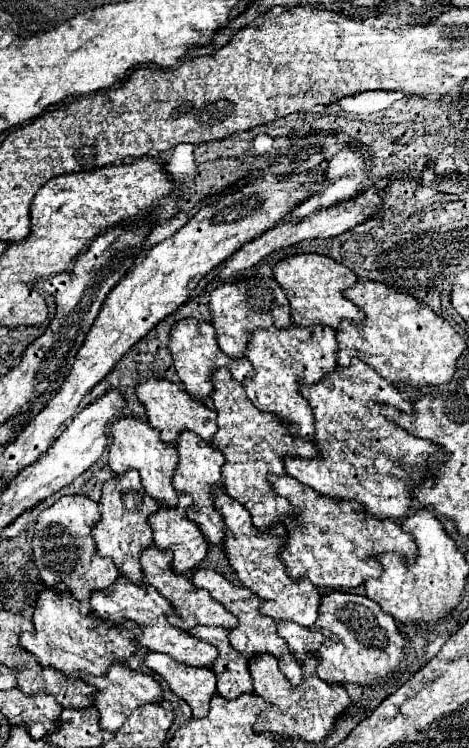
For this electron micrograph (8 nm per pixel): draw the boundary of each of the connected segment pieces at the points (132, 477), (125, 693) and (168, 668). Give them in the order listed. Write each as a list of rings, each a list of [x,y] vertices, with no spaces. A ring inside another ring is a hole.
[[[128,470],[122,476],[110,478],[102,486],[100,504],[100,522],[94,524],[94,540],[100,556],[108,556],[118,566],[120,574],[130,578],[132,582],[142,582],[144,574],[140,568],[140,554],[146,546],[152,546],[152,528],[148,524],[148,516],[158,512],[158,502],[146,494],[140,476],[136,470]]]
[[[114,662],[104,676],[90,676],[82,672],[82,680],[98,688],[98,692],[94,694],[94,706],[100,712],[100,728],[108,732],[116,732],[116,728],[128,720],[134,708],[138,708],[140,704],[148,704],[148,702],[160,702],[160,696],[162,696],[162,688],[152,676],[136,672],[120,662]]]
[[[150,652],[144,664],[166,680],[168,688],[188,702],[192,714],[202,718],[208,712],[210,696],[216,692],[216,676],[210,668],[196,668],[188,664],[180,664],[174,658],[158,652]]]

